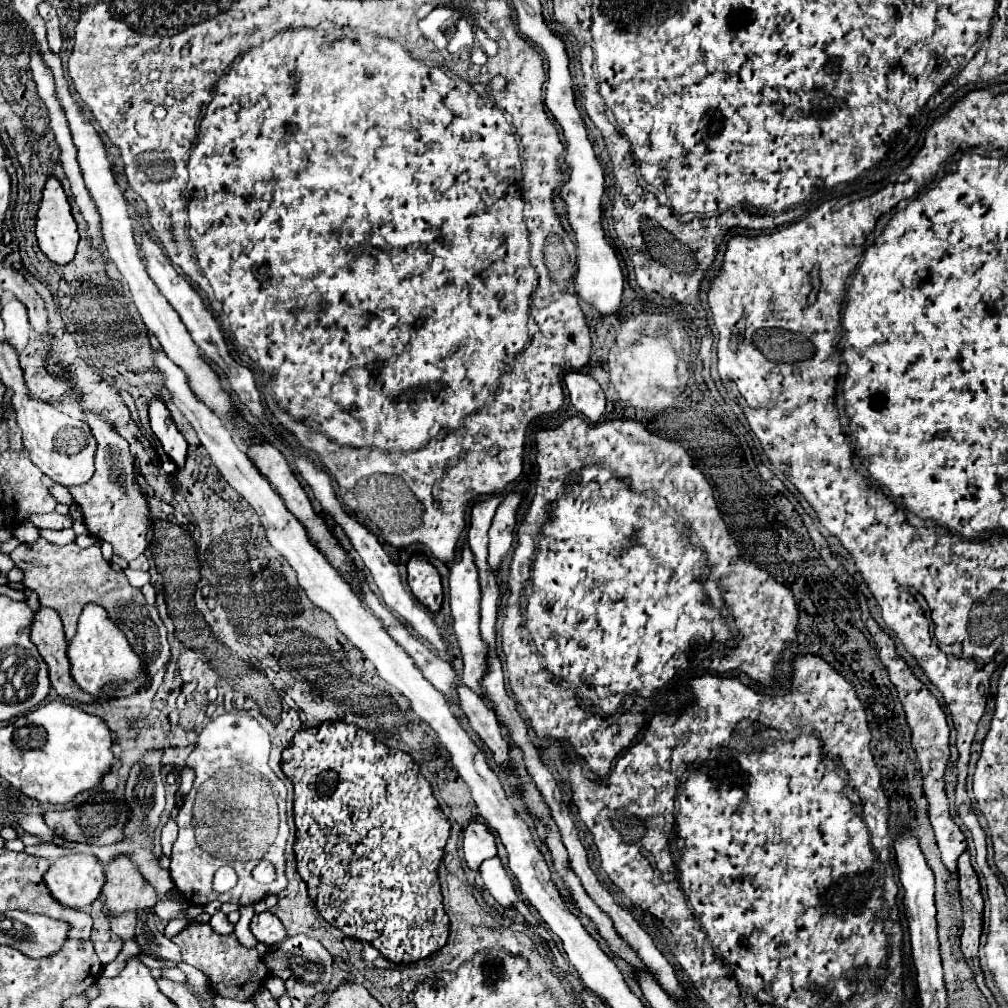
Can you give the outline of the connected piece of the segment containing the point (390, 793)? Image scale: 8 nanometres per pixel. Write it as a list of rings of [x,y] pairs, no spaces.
[[[327,721],[327,723],[321,723],[319,727],[299,731],[293,737],[291,745],[283,751],[281,769],[291,779],[293,787],[295,787],[293,807],[295,807],[297,839],[295,839],[295,845],[293,845],[293,852],[297,863],[297,873],[301,875],[301,879],[305,883],[313,881],[313,887],[309,887],[311,889],[309,897],[317,905],[317,909],[323,915],[323,919],[327,923],[331,923],[333,927],[341,929],[347,937],[351,937],[355,941],[367,941],[367,943],[371,943],[375,949],[381,951],[381,955],[385,959],[389,959],[393,963],[415,963],[415,961],[427,959],[429,955],[437,953],[447,943],[447,937],[449,937],[449,917],[447,917],[447,913],[443,909],[443,903],[441,903],[439,873],[437,871],[439,871],[439,863],[443,859],[443,847],[445,847],[445,843],[449,839],[451,825],[449,825],[445,813],[439,809],[439,805],[437,805],[437,801],[435,801],[435,797],[431,793],[429,783],[419,773],[419,767],[413,763],[413,759],[407,753],[403,753],[403,751],[395,751],[395,749],[389,749],[389,747],[377,743],[375,737],[371,733],[367,733],[365,729],[359,729],[355,725],[329,723]]]

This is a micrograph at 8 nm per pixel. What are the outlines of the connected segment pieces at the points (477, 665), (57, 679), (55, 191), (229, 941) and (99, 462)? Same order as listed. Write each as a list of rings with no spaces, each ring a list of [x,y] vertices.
[[[469,545],[463,547],[461,559],[457,563],[451,565],[449,569],[449,603],[451,603],[451,613],[453,613],[453,629],[461,647],[461,655],[463,655],[463,685],[467,685],[471,691],[475,691],[477,695],[481,695],[481,687],[479,687],[479,679],[485,673],[485,659],[487,659],[487,647],[479,637],[479,577],[477,577],[477,567],[473,563],[473,555],[469,551]]]
[[[39,607],[33,615],[31,623],[31,641],[37,645],[43,661],[49,665],[51,685],[59,697],[89,703],[93,697],[85,691],[79,691],[75,681],[69,675],[69,659],[67,659],[67,641],[63,635],[61,619],[49,607]]]
[[[49,177],[43,189],[37,223],[39,249],[47,255],[47,259],[57,265],[71,263],[79,241],[77,223],[71,217],[71,207],[67,203],[63,187],[55,177]]]
[[[191,921],[181,933],[173,937],[173,943],[181,947],[185,963],[197,967],[209,977],[209,985],[215,995],[221,997],[231,997],[231,999],[251,999],[259,987],[263,987],[265,979],[269,977],[267,965],[263,961],[263,955],[255,947],[247,949],[239,943],[239,939],[229,933],[229,935],[219,935],[211,929],[209,923],[197,923]]]
[[[85,409],[83,413],[87,417],[87,425],[91,427],[93,437],[97,439],[95,475],[91,477],[91,481],[71,487],[69,493],[73,495],[75,503],[83,511],[83,521],[85,521],[87,531],[99,541],[111,543],[115,555],[123,559],[135,559],[149,545],[147,531],[151,527],[151,521],[147,513],[147,501],[141,489],[137,489],[135,485],[135,469],[133,469],[133,457],[129,453],[129,443],[121,435],[115,433],[109,421]]]

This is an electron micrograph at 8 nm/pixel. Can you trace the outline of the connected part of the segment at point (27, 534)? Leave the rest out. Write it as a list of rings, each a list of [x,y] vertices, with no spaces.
[[[25,521],[25,523],[21,523],[19,527],[15,527],[13,529],[13,535],[21,541],[21,543],[33,543],[33,541],[37,541],[41,535],[39,535],[39,527],[35,527],[31,521]]]

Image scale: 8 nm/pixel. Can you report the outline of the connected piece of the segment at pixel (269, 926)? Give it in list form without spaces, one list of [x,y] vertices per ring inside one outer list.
[[[269,911],[257,913],[251,919],[251,931],[253,931],[255,939],[265,943],[265,945],[277,945],[277,943],[281,943],[285,939],[283,923]]]

